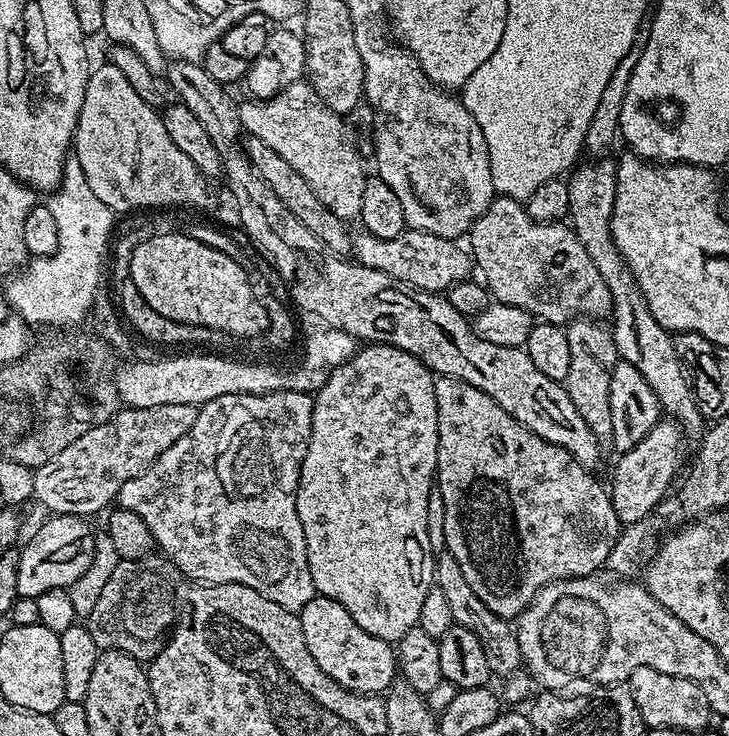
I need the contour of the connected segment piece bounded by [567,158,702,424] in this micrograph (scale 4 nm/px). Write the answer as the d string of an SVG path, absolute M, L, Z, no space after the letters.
M592 158L589 164L581 163L571 169L567 177L570 190L567 219L578 242L586 246L586 254L590 254L594 266L598 266L598 274L602 276L602 282L606 282L612 295L610 320L616 325L611 325L610 331L612 340L616 344L617 357L630 362L630 366L634 366L634 370L638 370L638 374L646 378L650 390L654 390L661 409L669 417L677 421L685 420L688 424L701 423L702 417L696 403L694 388L685 365L676 353L675 339L667 328L663 328L657 322L654 314L650 314L650 306L646 306L646 300L642 298L636 279L612 241L617 161L604 159L608 158Z

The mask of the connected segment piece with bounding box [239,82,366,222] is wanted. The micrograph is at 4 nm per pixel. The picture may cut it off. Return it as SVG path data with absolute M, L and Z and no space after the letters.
M291 84L268 100L248 98L245 104L239 105L239 109L241 129L248 136L262 138L274 154L280 154L302 178L306 178L314 194L337 218L351 222L359 217L366 179L360 152L344 125L345 117L331 112L311 84Z

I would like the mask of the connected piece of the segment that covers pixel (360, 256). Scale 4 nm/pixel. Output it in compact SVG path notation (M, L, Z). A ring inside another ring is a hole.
M408 228L398 238L374 238L367 234L357 235L354 240L354 256L359 263L371 270L380 270L409 288L423 292L447 293L453 284L469 279L474 272L474 261L467 247L456 240L447 240L434 234Z

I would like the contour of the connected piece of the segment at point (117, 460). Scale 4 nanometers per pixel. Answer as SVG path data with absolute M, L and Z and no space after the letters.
M195 404L121 407L111 420L94 425L33 471L33 497L40 499L52 514L92 518L95 512L103 513L119 497L120 485L130 478L138 478L138 474L174 446L194 426L199 413L200 408Z

